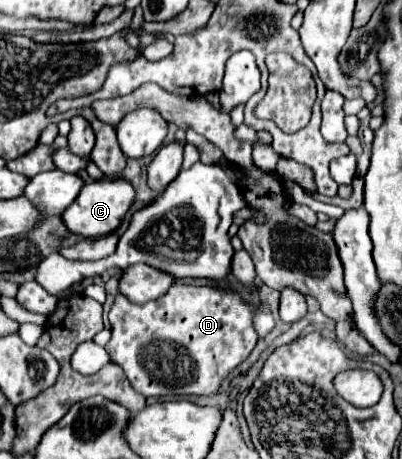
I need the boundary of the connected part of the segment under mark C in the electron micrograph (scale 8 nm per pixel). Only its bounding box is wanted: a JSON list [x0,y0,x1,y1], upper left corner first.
[61,179,135,237]

